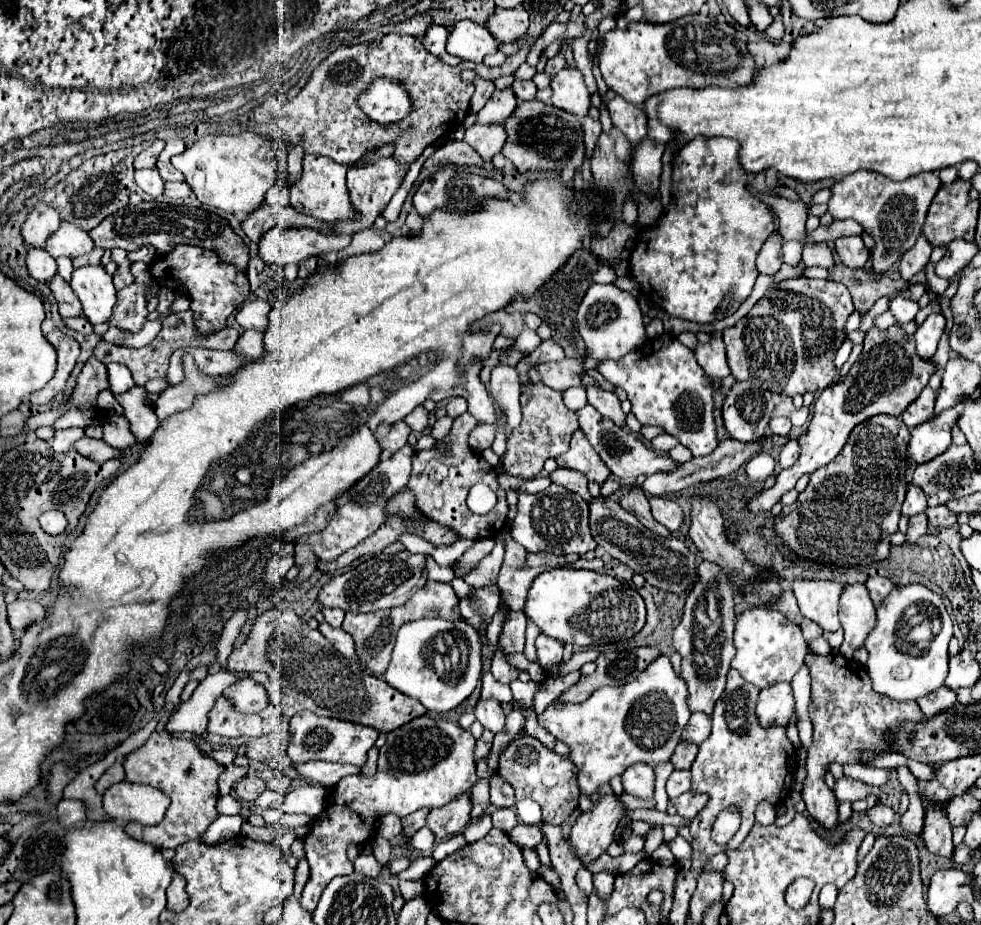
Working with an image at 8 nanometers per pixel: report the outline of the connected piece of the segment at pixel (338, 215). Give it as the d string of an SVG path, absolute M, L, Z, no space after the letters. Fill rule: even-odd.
M305 154L303 158L303 176L297 184L289 188L291 192L291 206L307 216L313 216L323 222L347 222L347 220L361 220L361 214L353 208L349 200L349 192L345 186L345 174L347 166L337 164L331 158L325 156L315 156L315 154Z

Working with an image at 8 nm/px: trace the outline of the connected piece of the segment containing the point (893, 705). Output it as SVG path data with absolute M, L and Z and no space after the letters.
M807 652L805 664L811 672L811 704L809 714L813 722L813 744L807 756L807 778L803 782L803 800L807 812L827 828L837 826L837 804L833 792L825 784L829 764L863 764L869 758L891 754L891 730L905 726L905 722L921 722L923 712L917 702L895 702L887 696L875 694L865 666L839 652L819 656Z

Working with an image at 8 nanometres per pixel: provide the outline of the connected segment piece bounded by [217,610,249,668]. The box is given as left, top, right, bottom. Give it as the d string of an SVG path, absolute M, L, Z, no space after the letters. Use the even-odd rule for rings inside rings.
M237 610L223 626L221 630L221 638L219 638L219 644L217 644L217 660L221 662L221 668L225 668L225 660L229 656L229 652L233 650L233 644L237 640L237 636L241 634L245 622L249 618L249 612L247 610Z

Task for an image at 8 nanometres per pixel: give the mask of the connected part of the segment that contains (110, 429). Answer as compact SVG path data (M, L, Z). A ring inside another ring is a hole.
M113 416L103 422L103 440L111 446L117 446L125 450L127 446L135 444L135 436L129 428L129 422L125 416Z

